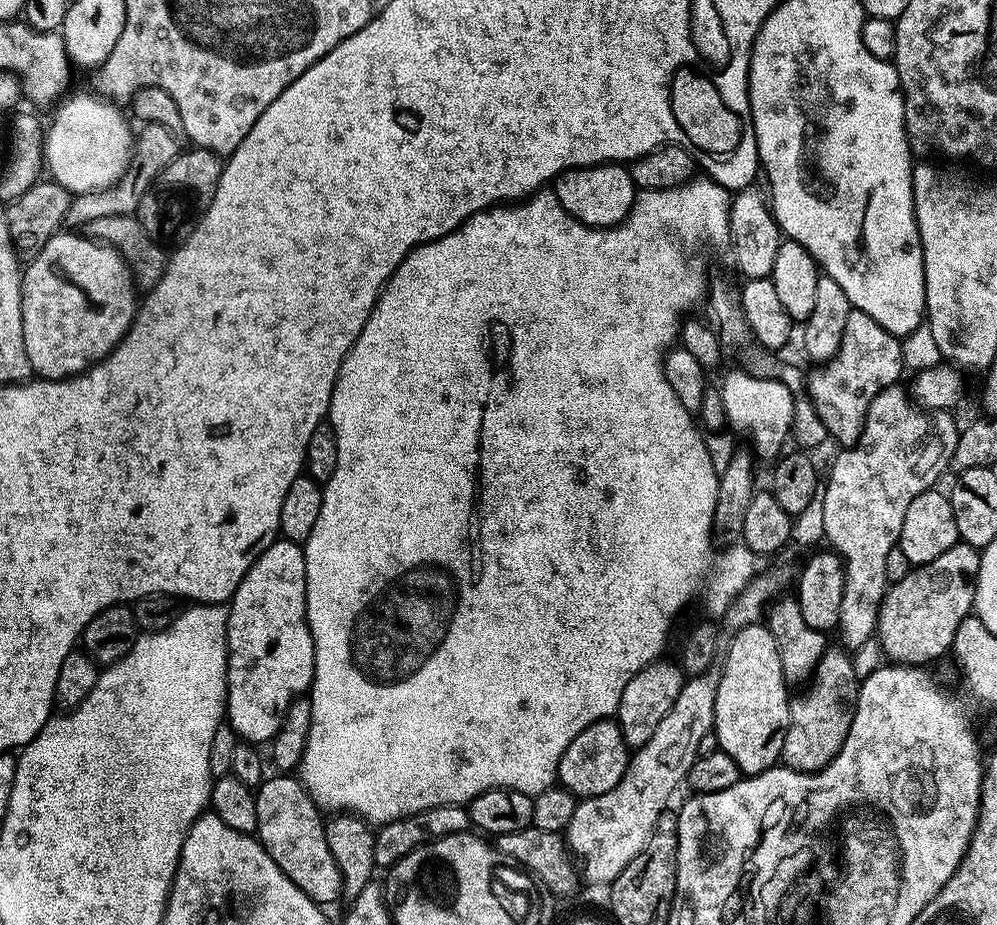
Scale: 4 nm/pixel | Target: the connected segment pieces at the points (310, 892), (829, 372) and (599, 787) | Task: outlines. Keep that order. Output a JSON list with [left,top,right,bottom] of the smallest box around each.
[[255,774,344,906],[806,310,906,446],[556,718,630,798]]

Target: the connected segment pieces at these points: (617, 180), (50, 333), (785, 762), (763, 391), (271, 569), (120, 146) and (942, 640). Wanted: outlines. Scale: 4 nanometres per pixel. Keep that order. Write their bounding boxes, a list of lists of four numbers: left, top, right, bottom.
[[554,162,638,228],[20,230,138,380],[779,647,858,772],[718,367,795,462],[227,538,313,746],[43,90,134,192],[875,542,980,665]]

